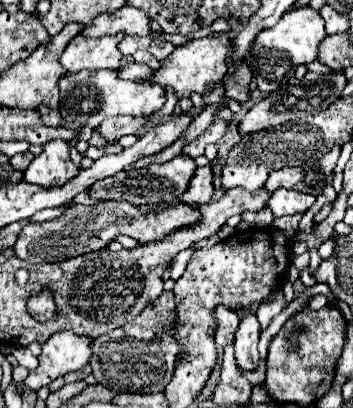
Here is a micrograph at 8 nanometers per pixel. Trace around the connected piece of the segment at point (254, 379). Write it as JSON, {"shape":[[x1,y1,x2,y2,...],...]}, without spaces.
{"shape":[[263,360,260,362,255,372,251,370,251,372,249,373,241,373,241,374,245,376,245,378,247,378,247,380,251,382,251,384,261,384,261,382,263,382,263,380,265,380,266,378,266,360,264,360,264,362]]}

